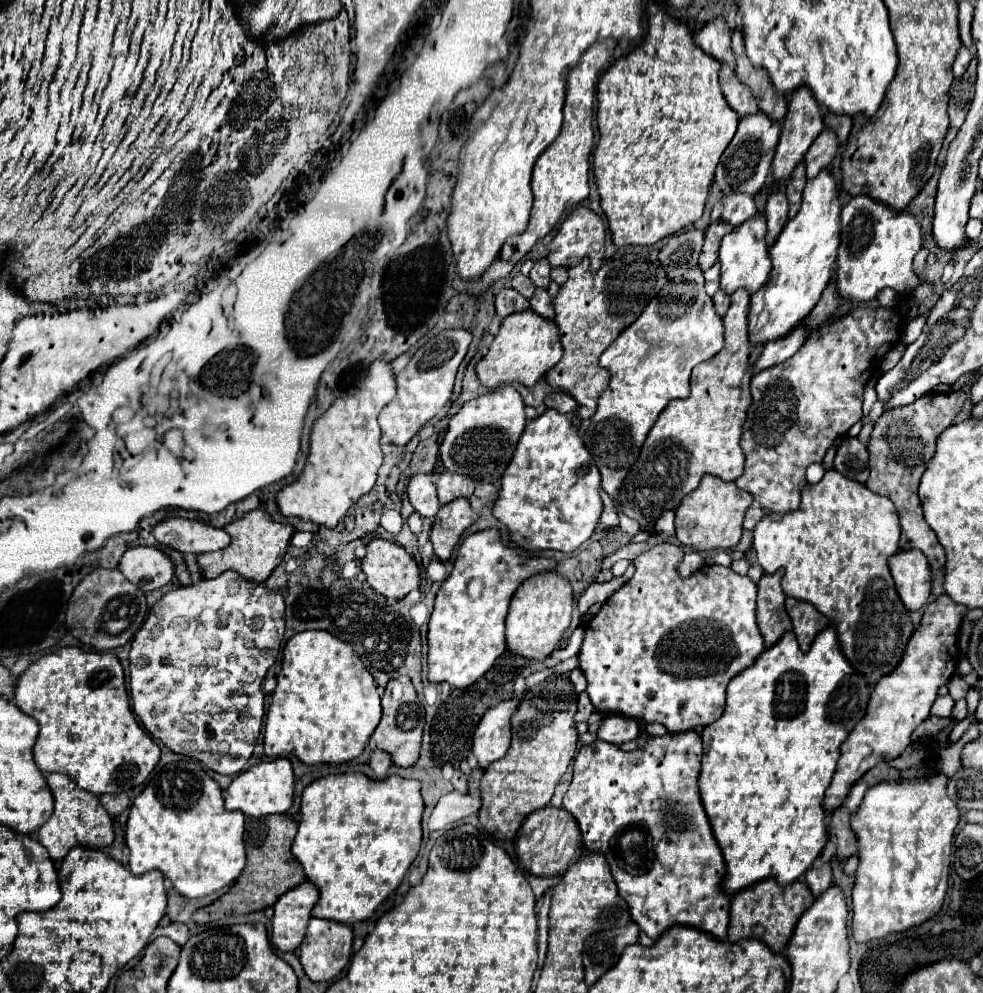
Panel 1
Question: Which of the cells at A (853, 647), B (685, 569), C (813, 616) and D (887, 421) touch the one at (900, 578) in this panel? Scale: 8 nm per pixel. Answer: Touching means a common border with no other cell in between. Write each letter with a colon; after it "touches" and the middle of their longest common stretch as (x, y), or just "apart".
A: touches (894, 582)
B: apart
C: apart
D: touches (923, 554)

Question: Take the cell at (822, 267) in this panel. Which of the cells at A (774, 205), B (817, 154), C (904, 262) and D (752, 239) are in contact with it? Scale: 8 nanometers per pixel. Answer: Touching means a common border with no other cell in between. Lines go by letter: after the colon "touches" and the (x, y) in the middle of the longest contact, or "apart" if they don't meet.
A: touches (779, 233)
B: touches (817, 173)
C: touches (838, 239)
D: touches (768, 274)

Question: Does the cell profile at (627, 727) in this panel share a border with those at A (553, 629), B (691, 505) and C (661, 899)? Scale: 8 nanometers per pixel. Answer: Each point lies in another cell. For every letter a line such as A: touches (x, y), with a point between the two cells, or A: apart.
A: apart
B: apart
C: touches (608, 742)

